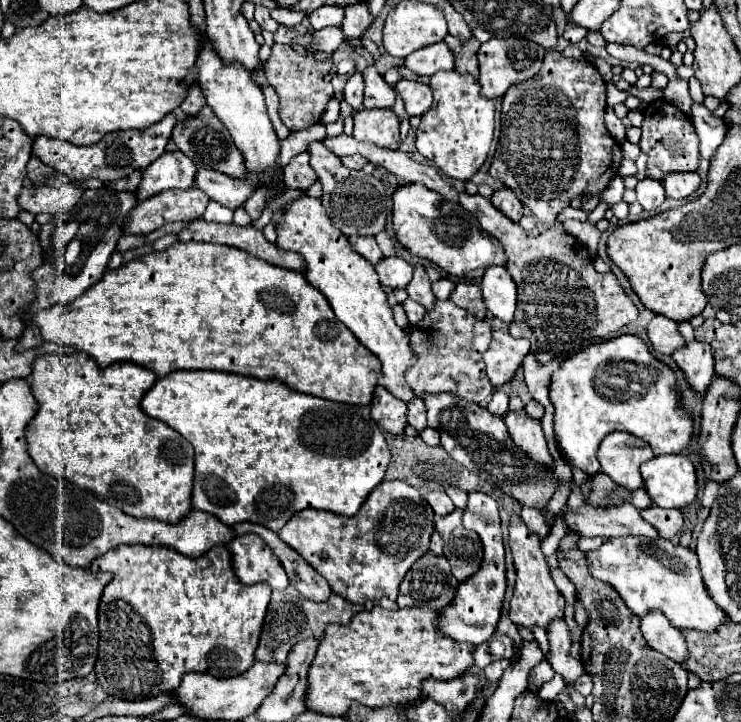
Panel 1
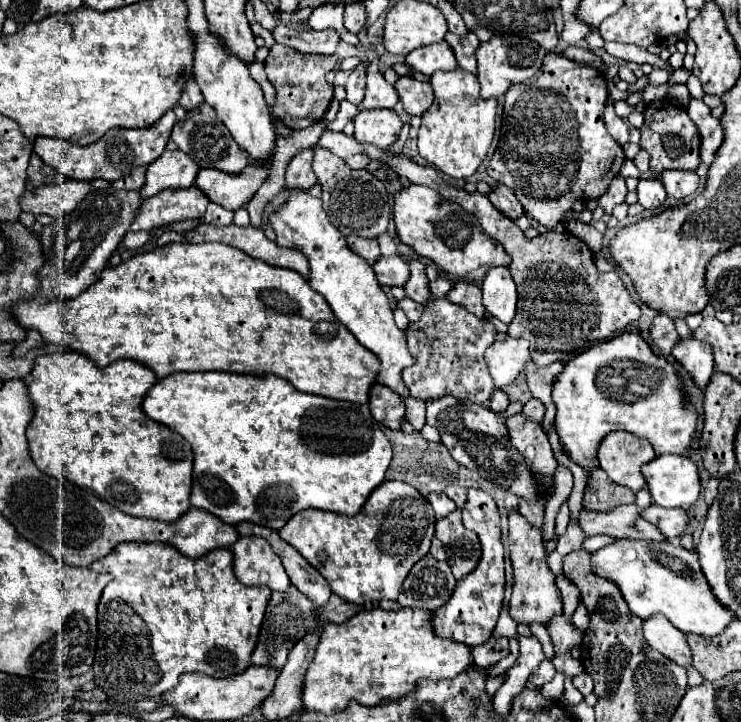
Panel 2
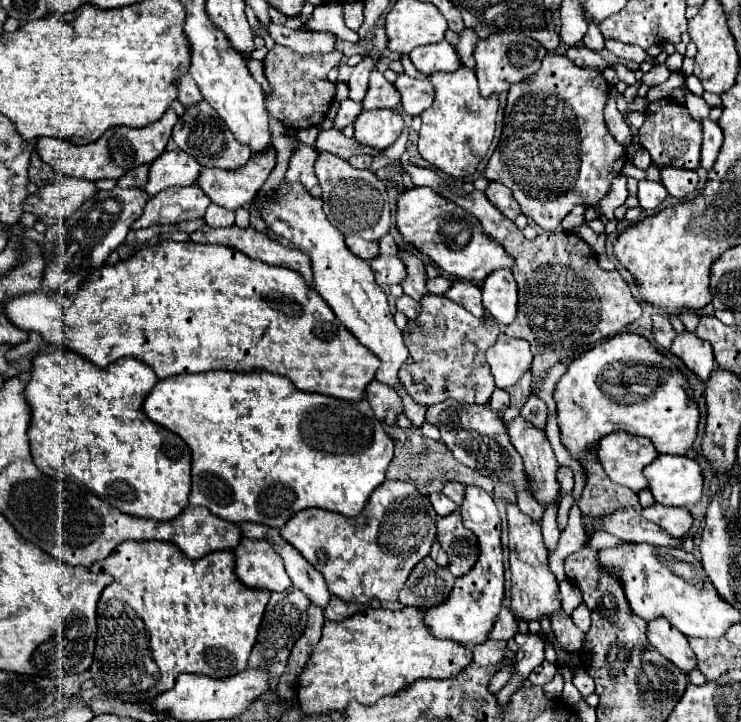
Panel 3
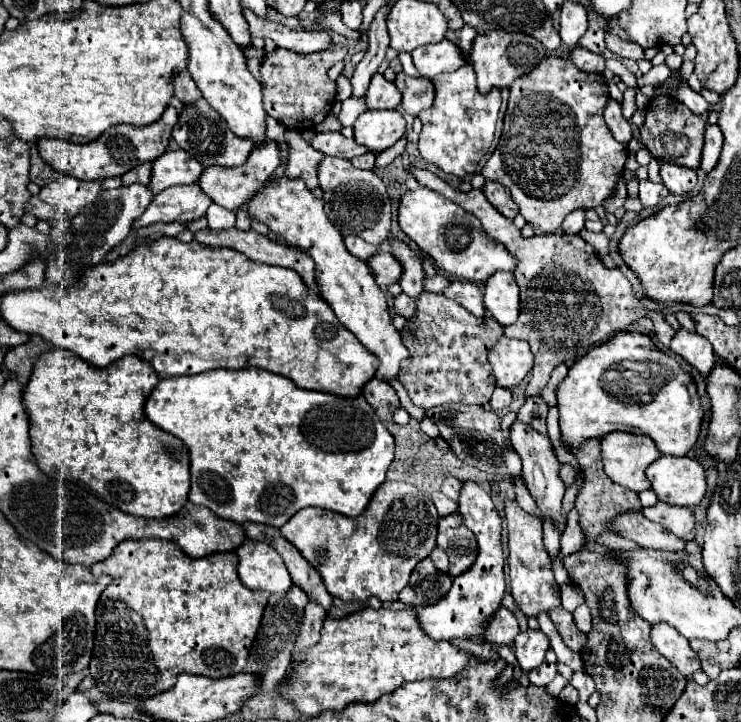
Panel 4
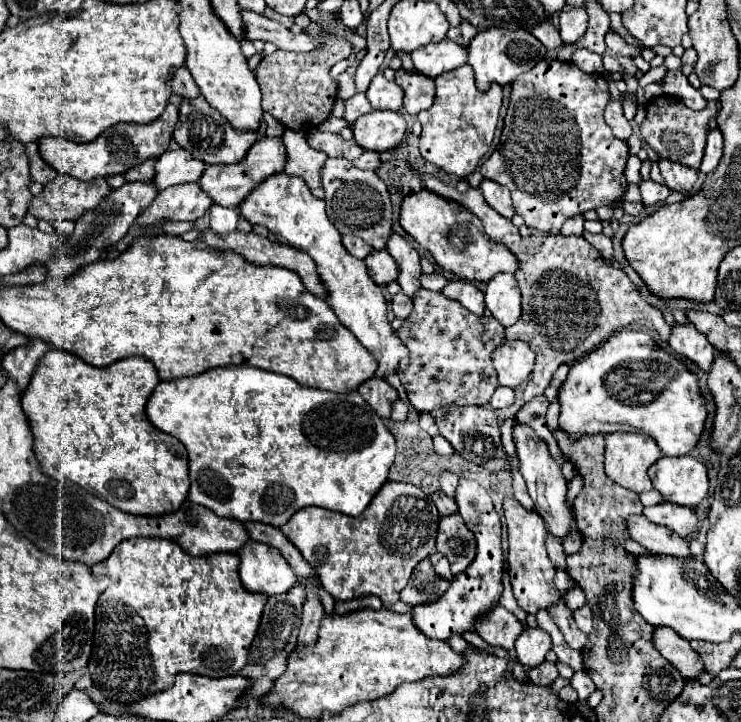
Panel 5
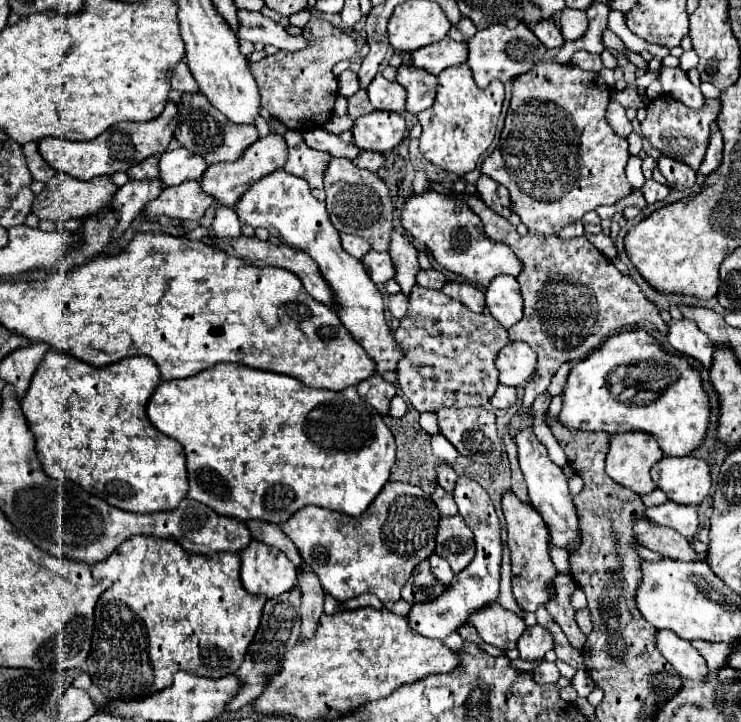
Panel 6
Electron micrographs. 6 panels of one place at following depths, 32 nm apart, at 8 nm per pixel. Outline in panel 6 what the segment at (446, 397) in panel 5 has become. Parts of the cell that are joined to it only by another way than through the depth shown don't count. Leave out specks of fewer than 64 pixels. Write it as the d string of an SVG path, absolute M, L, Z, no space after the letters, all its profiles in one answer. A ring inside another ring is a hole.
M414 286L410 298L408 316L400 320L400 328L394 332L400 346L406 350L406 358L398 364L398 380L400 392L408 404L412 404L418 412L436 412L446 406L486 406L492 394L498 388L498 370L494 368L494 356L510 344L506 328L494 320L490 314L474 314L458 300L444 296L440 290L426 290L422 286Z

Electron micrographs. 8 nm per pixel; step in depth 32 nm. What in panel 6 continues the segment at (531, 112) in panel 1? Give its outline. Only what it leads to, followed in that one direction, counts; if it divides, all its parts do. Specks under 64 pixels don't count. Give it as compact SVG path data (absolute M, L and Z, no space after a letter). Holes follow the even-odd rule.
M542 62L514 80L500 144L482 162L480 172L510 190L512 210L522 218L530 232L546 236L558 234L568 222L580 220L588 210L596 210L602 204L616 204L630 194L632 186L624 174L630 158L628 142L626 138L616 136L608 126L604 116L608 102L610 90L608 86L598 84L598 74L584 72L574 64Z

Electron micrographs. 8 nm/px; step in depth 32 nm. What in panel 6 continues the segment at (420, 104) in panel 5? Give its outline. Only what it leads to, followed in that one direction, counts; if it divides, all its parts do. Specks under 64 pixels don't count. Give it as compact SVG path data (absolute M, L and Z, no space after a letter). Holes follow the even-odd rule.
M400 54L404 64L396 72L396 82L406 90L406 112L418 114L434 104L436 76L412 64L410 54Z

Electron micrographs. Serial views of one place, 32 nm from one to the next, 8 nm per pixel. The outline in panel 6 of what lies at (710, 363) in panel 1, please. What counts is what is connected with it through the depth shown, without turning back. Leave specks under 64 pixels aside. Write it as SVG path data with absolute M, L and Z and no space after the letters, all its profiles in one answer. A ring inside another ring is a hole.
M692 320L672 322L668 326L668 342L680 354L698 360L704 368L710 368L714 346L710 344L708 336L704 332L700 332Z

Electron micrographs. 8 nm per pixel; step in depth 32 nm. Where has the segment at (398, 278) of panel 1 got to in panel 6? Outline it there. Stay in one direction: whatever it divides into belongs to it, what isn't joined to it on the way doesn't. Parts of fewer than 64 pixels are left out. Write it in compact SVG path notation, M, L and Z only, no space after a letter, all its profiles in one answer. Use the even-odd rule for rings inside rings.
M370 250L364 258L362 258L368 276L372 278L372 282L376 284L386 284L388 280L394 278L394 262L390 260L388 252L374 252Z

